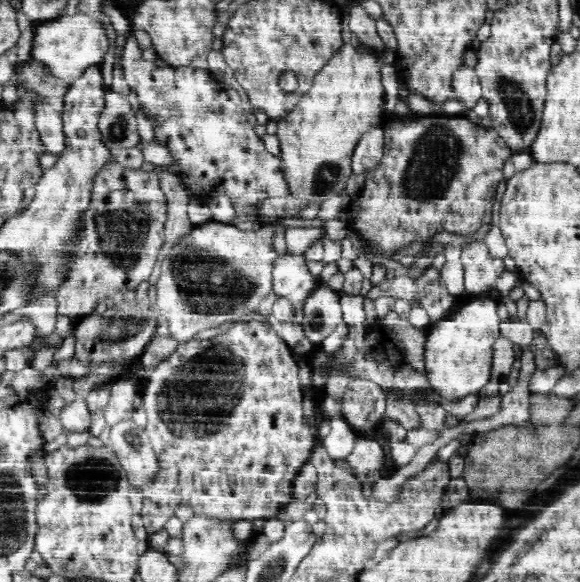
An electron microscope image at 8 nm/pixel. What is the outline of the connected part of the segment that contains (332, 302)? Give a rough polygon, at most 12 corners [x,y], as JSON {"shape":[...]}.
{"shape":[[320,282],[300,323],[319,342],[342,322],[341,292]]}

